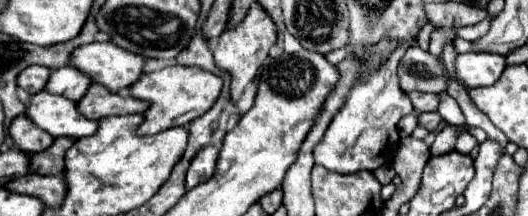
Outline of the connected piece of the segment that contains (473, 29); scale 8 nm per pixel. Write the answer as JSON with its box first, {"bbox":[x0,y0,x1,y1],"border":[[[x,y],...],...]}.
{"bbox":[456,20,490,40],"border":[[[484,20],[480,24],[474,24],[469,26],[460,26],[456,30],[456,38],[464,38],[464,40],[478,40],[480,36],[484,36],[490,28],[490,20]]]}

